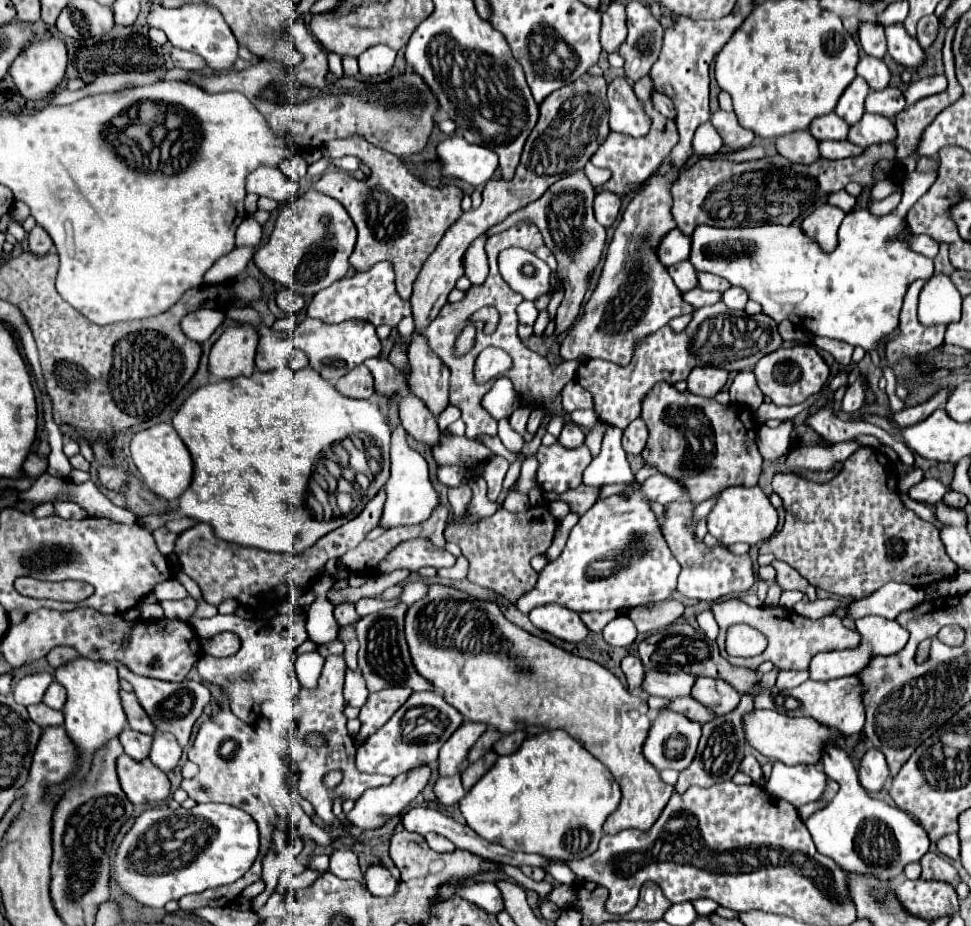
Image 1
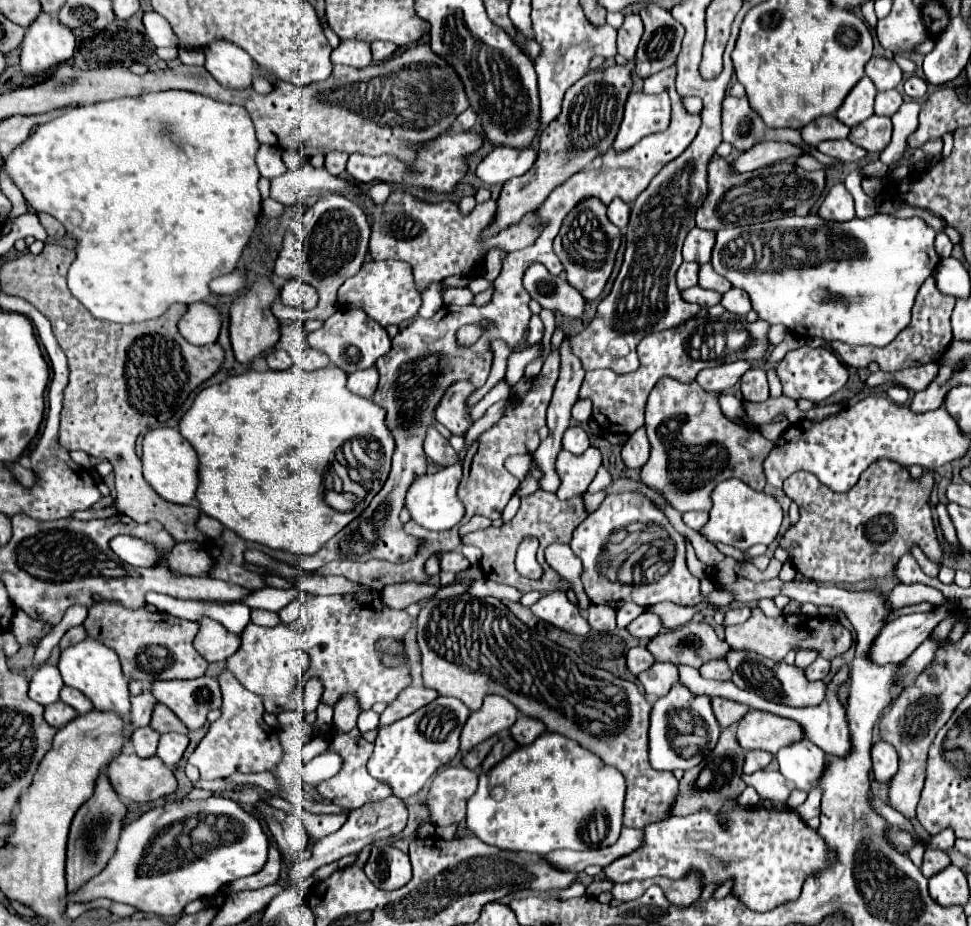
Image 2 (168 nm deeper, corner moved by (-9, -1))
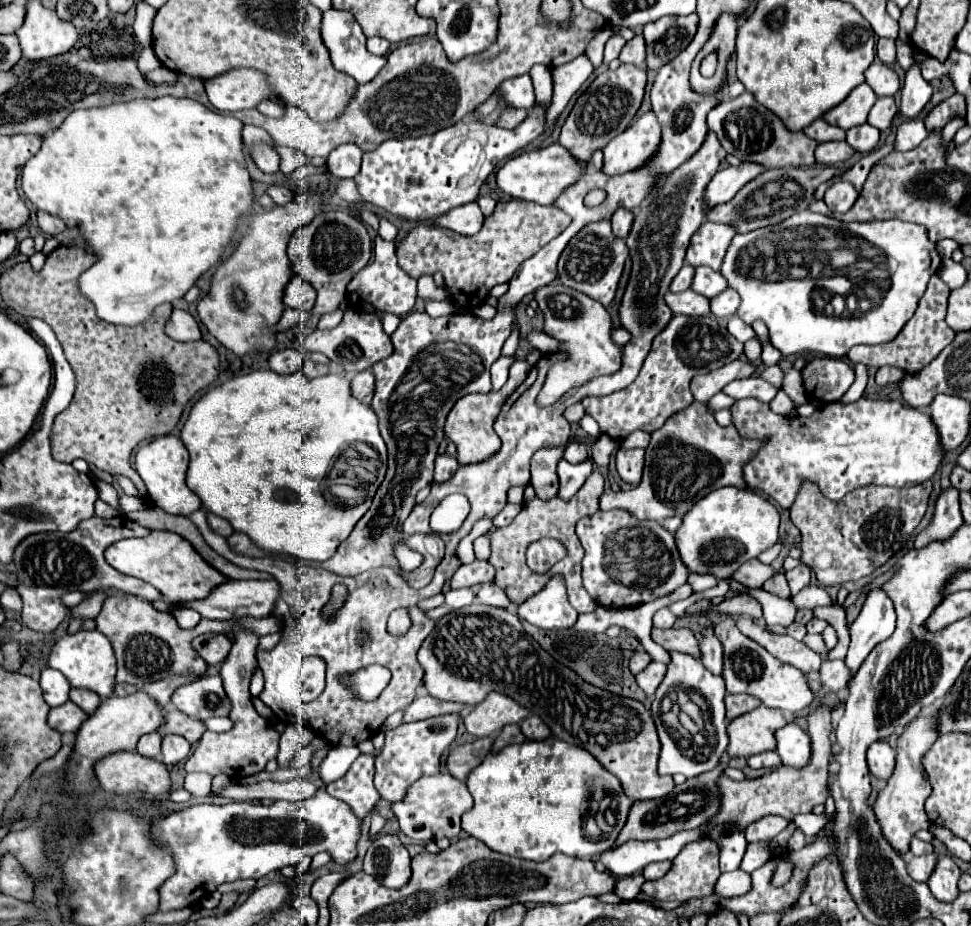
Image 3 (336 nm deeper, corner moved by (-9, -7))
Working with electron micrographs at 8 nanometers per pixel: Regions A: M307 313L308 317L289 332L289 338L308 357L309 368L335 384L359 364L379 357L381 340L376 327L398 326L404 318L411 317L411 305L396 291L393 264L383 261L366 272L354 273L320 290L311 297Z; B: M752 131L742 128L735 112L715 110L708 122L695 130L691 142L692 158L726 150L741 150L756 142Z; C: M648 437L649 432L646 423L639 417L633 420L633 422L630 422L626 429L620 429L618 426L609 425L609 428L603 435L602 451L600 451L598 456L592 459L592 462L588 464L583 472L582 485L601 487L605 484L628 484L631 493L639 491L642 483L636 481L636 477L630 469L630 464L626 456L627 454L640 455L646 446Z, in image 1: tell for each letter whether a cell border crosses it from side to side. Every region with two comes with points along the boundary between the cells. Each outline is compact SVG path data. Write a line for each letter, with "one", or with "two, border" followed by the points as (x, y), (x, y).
A: two, border (308, 317), (317, 318), (328, 323), (346, 320), (365, 320), (375, 327)
B: two, border (710, 120), (721, 138), (724, 148)
C: two, border (623, 429), (620, 442), (626, 455)

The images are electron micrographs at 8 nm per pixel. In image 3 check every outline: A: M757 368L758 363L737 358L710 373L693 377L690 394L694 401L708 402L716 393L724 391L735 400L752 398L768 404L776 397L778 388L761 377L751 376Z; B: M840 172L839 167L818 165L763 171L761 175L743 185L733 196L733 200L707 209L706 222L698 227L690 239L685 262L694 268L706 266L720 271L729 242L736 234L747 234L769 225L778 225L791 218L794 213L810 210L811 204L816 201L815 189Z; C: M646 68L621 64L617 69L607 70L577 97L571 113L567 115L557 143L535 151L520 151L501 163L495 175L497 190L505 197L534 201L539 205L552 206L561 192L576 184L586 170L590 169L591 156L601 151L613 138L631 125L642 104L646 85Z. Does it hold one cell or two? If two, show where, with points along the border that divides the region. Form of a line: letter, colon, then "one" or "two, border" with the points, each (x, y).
A: two, border (750, 376), (732, 380), (722, 390)
B: two, border (706, 222), (712, 221), (729, 224), (736, 233)
C: two, border (557, 143), (563, 146), (577, 160), (588, 163)

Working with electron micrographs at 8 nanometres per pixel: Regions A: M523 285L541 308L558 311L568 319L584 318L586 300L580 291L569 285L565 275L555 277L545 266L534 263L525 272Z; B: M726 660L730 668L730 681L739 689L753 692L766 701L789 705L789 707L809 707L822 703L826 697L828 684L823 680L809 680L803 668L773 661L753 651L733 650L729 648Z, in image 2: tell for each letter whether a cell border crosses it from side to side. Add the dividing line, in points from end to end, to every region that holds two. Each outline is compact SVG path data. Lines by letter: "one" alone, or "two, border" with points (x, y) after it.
A: one
B: one

